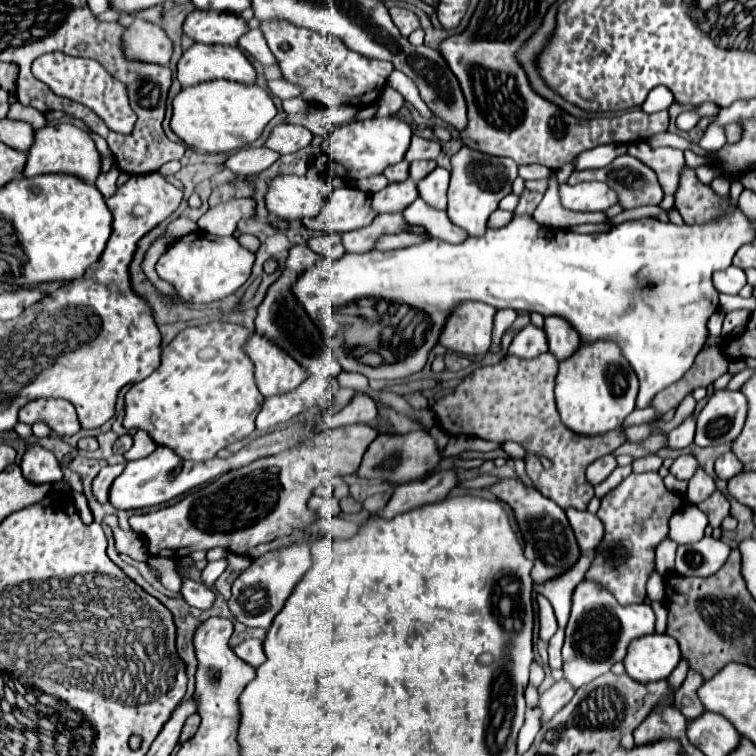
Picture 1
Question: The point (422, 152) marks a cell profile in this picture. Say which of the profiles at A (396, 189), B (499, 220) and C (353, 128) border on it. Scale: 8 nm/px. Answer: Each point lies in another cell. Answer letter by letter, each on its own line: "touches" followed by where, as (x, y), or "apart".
A: apart
B: apart
C: touches (408, 146)

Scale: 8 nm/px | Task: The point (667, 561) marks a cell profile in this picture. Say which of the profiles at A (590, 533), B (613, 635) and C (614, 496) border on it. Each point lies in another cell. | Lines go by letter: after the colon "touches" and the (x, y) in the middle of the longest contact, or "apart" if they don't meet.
A: apart
B: apart
C: touches (654, 552)

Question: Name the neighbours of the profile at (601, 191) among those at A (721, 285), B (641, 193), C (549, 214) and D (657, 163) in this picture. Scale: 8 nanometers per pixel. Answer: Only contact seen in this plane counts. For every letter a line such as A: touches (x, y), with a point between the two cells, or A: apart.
A: apart
B: touches (596, 181)
C: touches (573, 210)
D: apart

